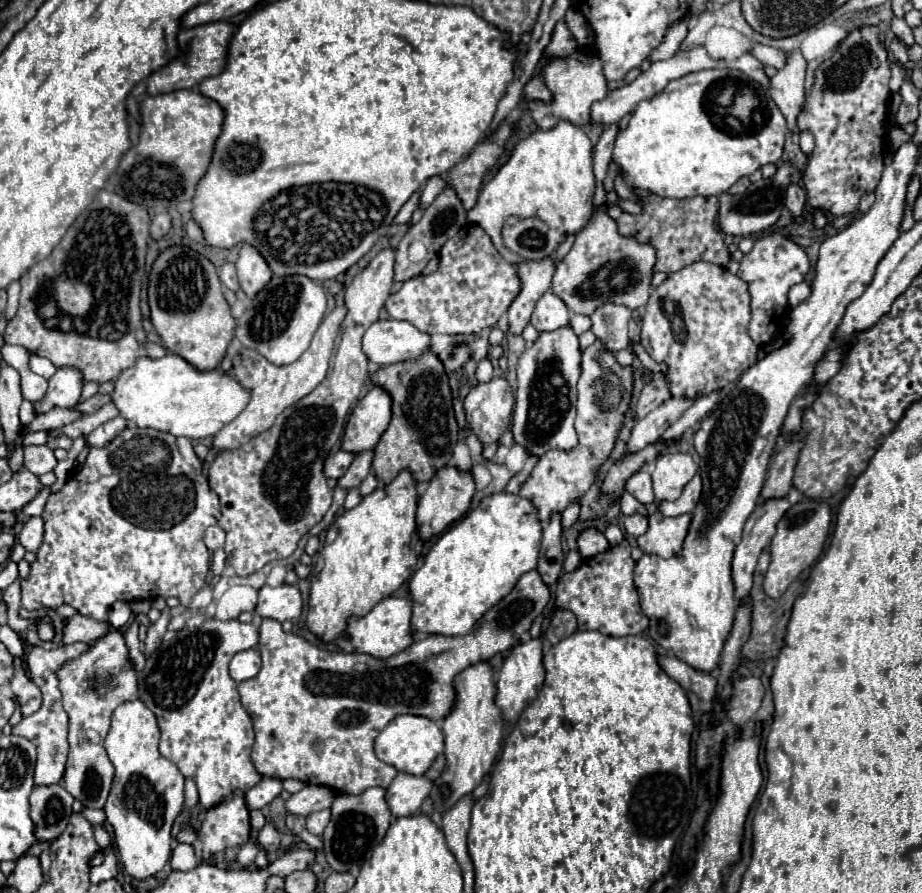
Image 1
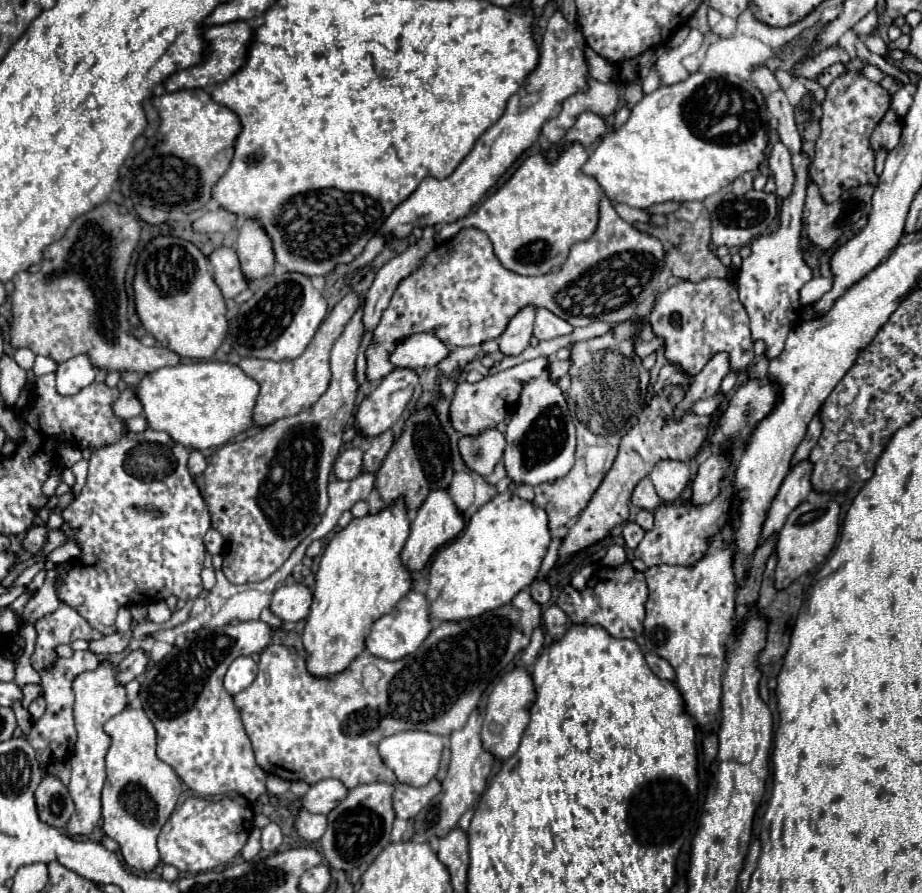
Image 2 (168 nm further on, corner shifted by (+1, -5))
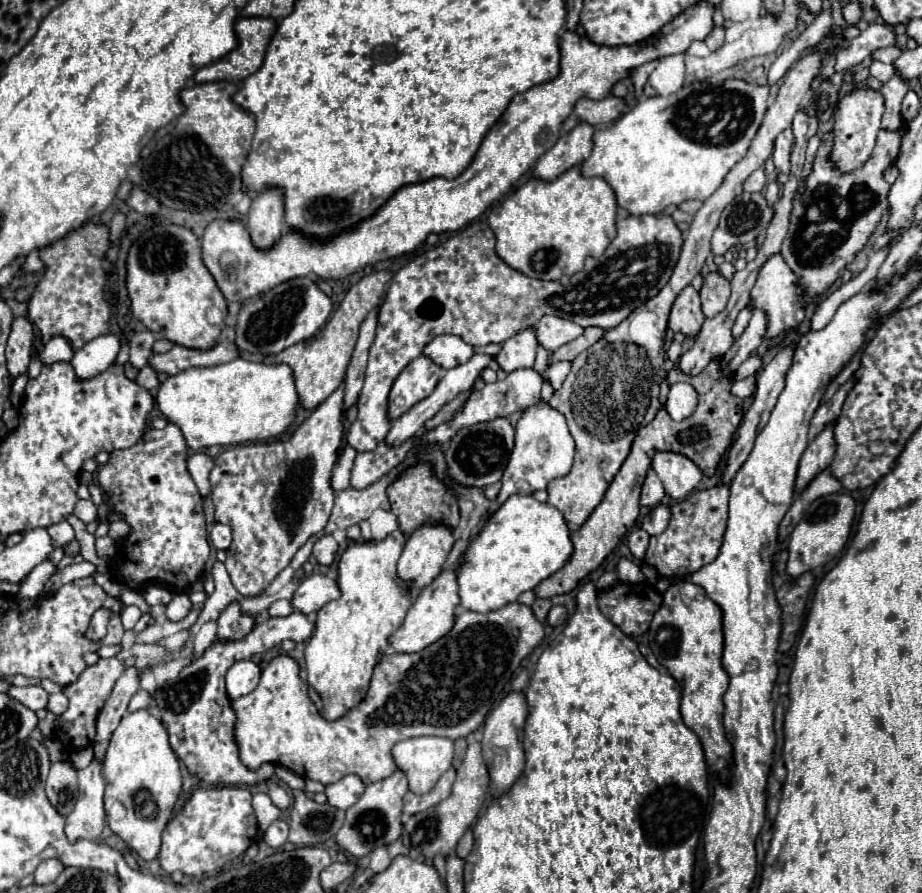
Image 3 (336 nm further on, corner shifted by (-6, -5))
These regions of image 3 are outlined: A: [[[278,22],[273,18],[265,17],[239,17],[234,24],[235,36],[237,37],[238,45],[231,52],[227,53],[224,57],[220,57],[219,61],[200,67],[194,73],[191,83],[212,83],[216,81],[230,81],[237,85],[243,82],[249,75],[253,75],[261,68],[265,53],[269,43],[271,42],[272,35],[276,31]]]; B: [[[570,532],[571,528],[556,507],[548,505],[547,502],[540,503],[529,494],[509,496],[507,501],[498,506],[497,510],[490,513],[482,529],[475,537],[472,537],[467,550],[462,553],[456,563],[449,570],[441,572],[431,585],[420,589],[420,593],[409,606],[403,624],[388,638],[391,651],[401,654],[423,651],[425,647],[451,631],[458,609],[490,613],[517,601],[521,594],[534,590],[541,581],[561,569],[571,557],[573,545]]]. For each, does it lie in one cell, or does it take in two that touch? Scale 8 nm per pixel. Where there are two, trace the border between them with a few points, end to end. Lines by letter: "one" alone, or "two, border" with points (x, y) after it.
A: one
B: two, border (461, 557), (461, 561), (454, 571), (458, 585), (459, 608)

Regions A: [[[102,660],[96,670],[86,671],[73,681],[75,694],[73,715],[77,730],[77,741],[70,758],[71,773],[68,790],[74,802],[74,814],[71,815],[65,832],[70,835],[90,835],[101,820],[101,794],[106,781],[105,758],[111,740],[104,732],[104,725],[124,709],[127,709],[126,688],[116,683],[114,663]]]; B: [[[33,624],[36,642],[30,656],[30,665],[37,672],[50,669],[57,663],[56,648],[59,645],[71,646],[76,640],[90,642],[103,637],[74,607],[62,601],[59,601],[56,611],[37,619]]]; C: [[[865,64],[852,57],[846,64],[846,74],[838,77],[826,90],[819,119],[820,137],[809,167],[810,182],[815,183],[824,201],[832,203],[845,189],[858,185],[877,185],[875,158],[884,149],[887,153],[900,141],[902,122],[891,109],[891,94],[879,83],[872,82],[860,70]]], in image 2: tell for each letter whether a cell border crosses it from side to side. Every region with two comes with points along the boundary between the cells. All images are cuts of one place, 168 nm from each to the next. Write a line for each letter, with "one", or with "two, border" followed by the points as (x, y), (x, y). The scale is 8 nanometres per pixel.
A: one
B: one
C: two, border (890, 108), (875, 125), (870, 135), (870, 143), (877, 153)

